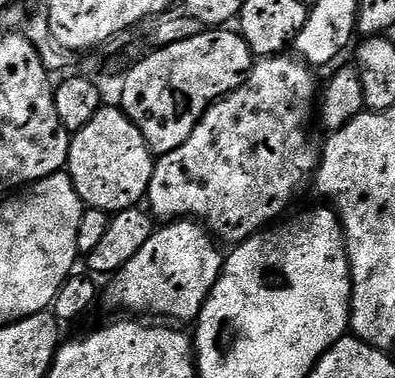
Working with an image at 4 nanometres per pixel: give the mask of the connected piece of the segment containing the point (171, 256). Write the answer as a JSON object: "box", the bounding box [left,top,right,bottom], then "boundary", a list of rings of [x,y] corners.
{"box":[101,219,225,323],"boundary":[[[180,219],[164,224],[156,228],[149,243],[145,243],[145,247],[141,247],[141,251],[137,251],[137,255],[133,255],[133,259],[129,259],[129,263],[125,263],[125,267],[121,267],[119,272],[108,280],[111,282],[108,283],[107,289],[105,285],[105,292],[101,297],[102,304],[104,301],[111,309],[128,309],[131,312],[128,314],[131,315],[152,313],[155,316],[152,318],[166,319],[171,323],[194,322],[223,273],[225,253],[218,247],[220,248],[216,238],[194,219]]]}

